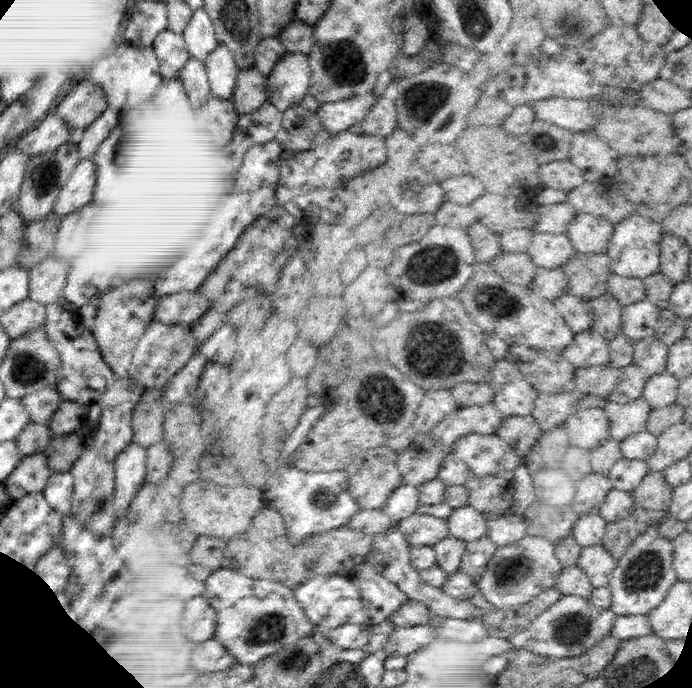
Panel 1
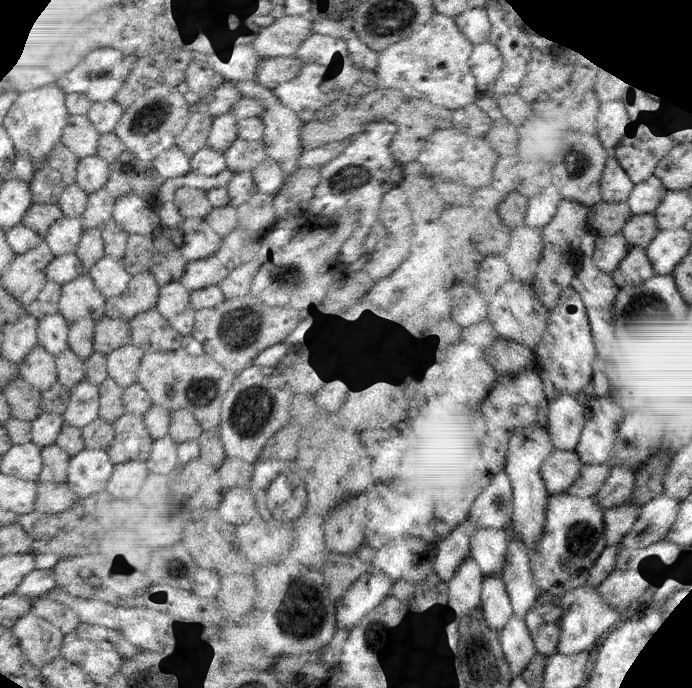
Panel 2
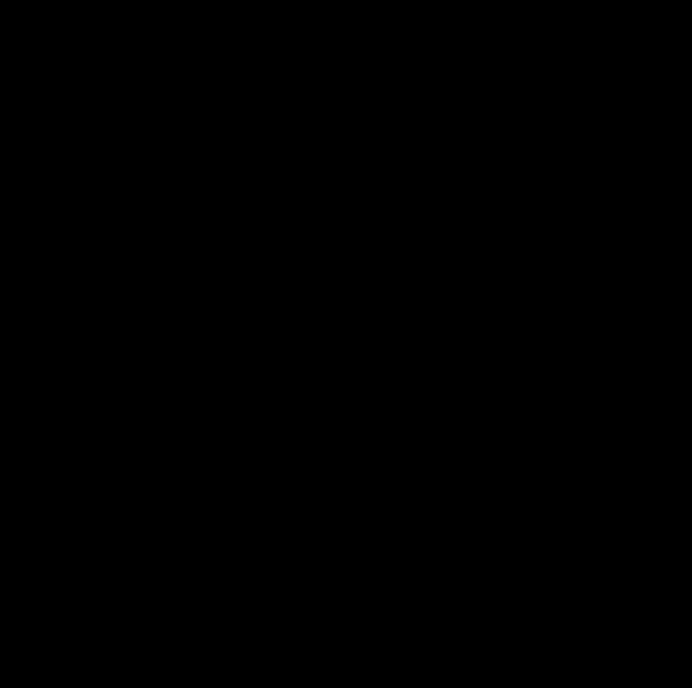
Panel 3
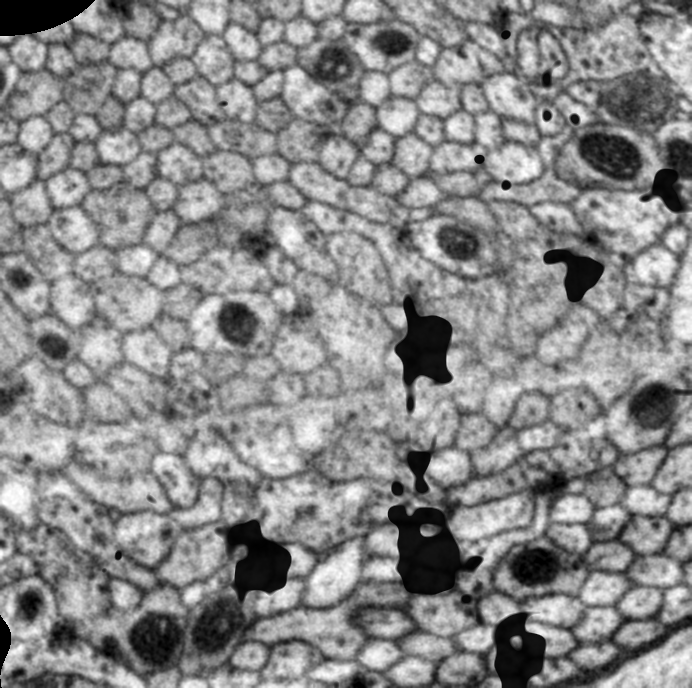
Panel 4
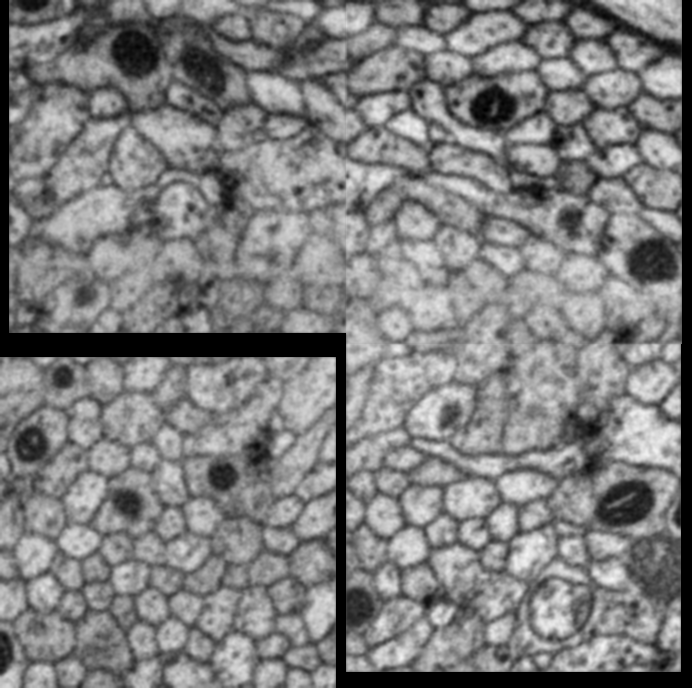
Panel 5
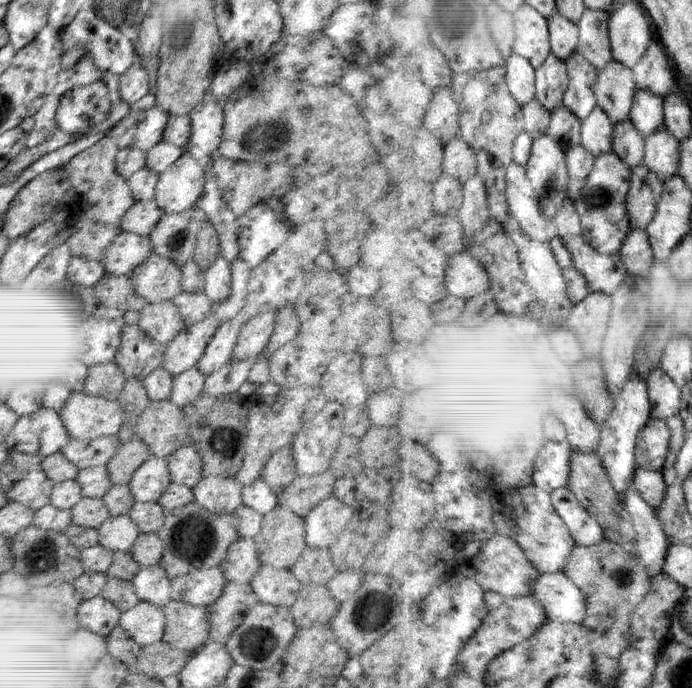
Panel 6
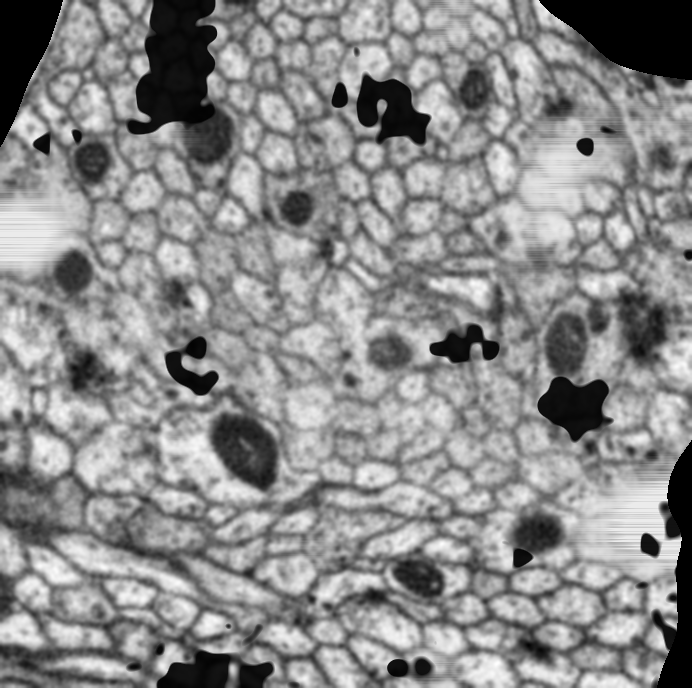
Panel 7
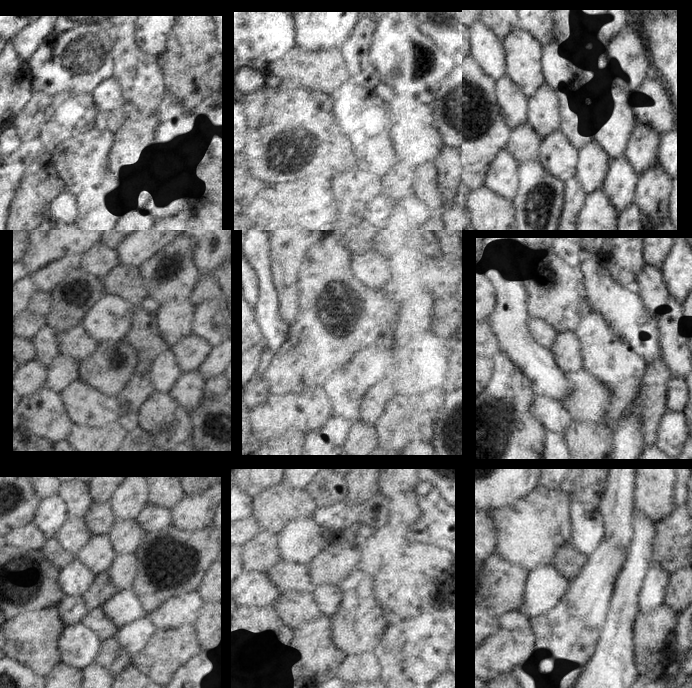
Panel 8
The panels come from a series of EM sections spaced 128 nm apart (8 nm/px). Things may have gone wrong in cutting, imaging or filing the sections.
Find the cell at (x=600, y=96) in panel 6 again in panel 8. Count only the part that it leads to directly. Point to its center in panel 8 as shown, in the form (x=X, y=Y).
(x=617, y=120)

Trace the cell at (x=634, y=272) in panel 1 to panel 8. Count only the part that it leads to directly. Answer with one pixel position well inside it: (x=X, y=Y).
(x=125, y=607)

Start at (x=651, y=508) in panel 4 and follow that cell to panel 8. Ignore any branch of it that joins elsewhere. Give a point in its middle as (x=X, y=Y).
(x=546, y=116)

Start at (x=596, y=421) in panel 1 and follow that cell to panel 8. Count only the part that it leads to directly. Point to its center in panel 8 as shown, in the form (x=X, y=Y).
(x=88, y=407)

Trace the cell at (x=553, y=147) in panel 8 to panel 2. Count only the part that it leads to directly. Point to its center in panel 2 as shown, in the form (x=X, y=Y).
(x=645, y=229)

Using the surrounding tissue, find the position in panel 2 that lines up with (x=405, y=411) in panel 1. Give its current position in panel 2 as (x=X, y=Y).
(x=267, y=271)

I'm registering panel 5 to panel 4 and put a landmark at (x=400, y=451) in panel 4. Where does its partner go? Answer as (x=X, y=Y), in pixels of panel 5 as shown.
(x=378, y=235)

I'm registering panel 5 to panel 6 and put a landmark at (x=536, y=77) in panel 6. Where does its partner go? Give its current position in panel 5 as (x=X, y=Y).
(x=609, y=171)

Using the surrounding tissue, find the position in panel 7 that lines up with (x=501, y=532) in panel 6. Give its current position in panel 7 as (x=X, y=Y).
(x=111, y=430)

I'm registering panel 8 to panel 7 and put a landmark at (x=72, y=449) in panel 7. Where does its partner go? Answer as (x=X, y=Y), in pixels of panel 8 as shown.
(x=541, y=576)

